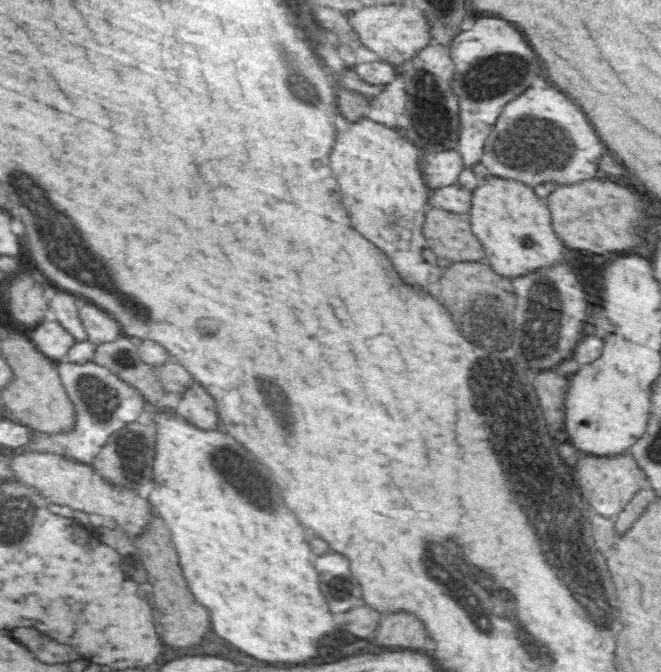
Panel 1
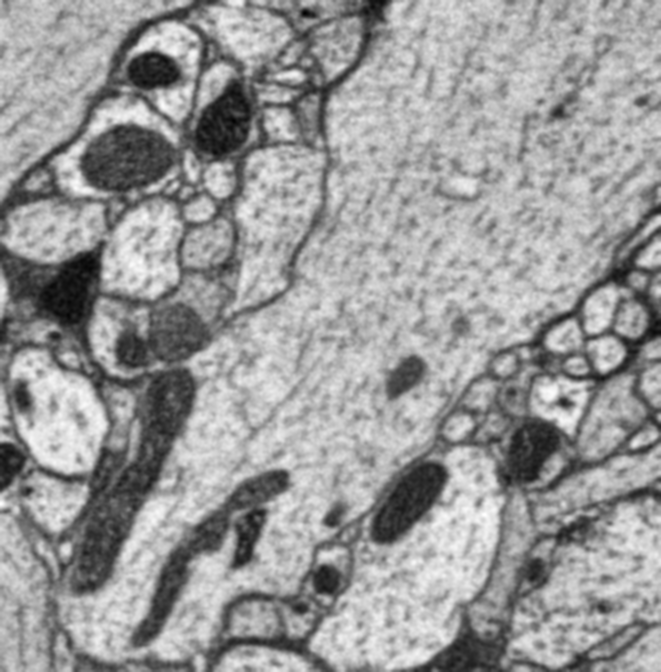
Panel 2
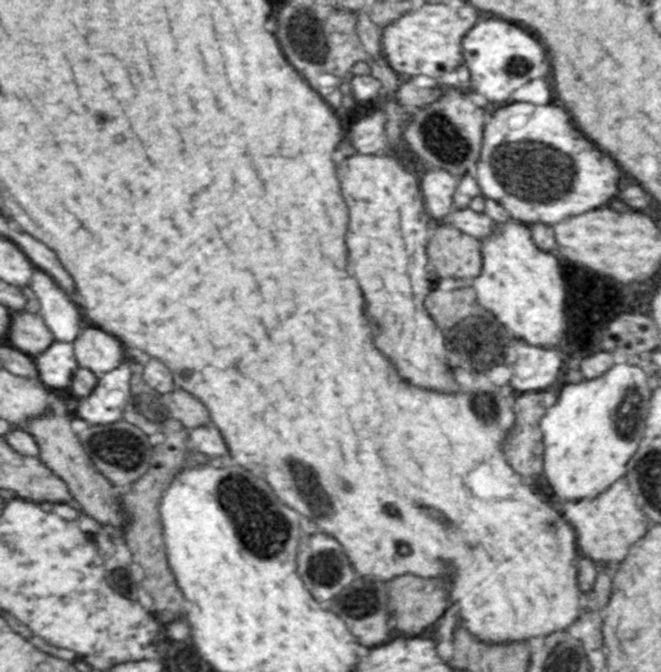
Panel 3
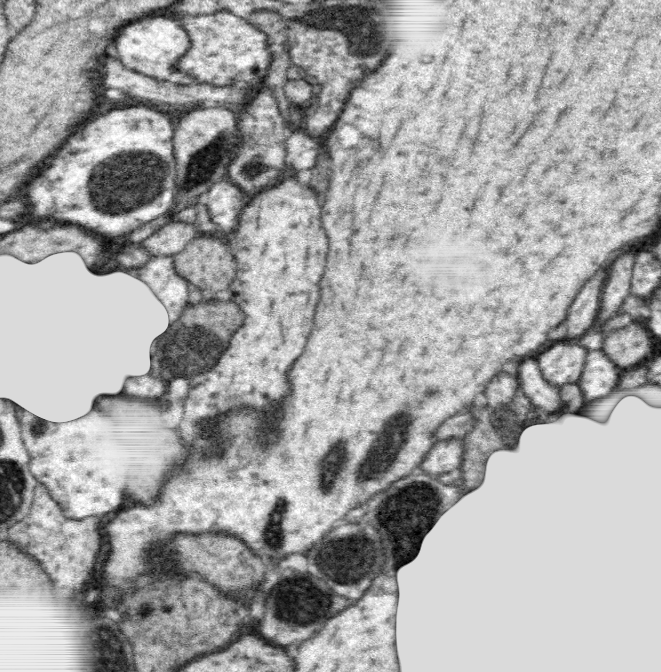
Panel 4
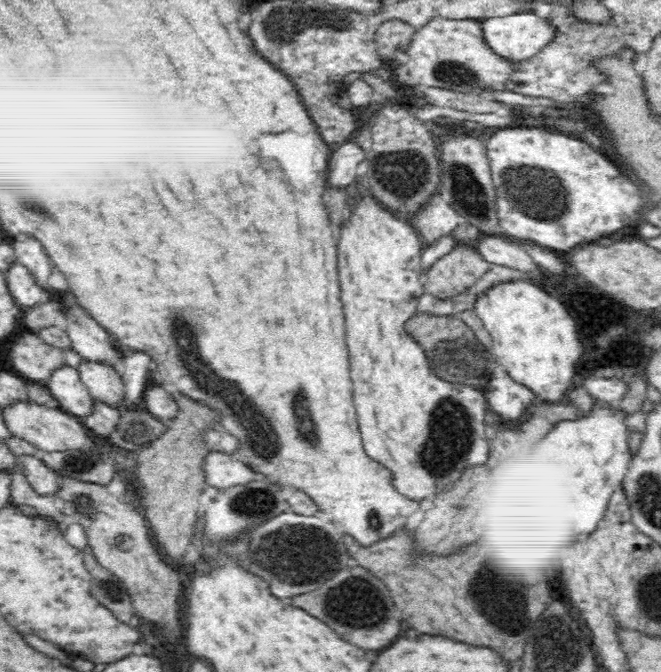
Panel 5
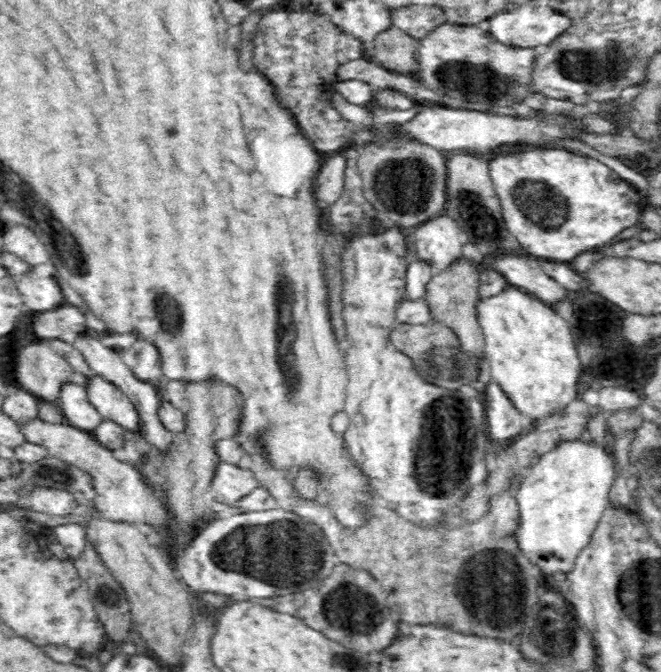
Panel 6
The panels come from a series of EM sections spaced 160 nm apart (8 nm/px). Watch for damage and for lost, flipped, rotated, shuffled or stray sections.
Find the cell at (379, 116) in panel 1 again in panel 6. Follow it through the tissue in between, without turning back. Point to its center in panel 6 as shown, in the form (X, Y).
(329, 181)

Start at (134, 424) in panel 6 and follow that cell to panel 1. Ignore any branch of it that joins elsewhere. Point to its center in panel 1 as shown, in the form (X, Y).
(101, 329)

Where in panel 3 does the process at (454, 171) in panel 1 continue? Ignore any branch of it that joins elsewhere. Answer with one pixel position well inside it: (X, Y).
(437, 185)

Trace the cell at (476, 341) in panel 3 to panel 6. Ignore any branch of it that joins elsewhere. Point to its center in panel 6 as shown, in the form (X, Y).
(440, 357)

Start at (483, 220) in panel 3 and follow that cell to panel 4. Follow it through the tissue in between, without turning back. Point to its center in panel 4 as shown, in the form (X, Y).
(168, 241)

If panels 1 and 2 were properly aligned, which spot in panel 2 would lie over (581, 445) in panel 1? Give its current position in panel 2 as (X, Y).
(79, 445)

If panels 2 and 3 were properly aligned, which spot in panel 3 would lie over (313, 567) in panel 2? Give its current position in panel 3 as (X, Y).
(347, 567)

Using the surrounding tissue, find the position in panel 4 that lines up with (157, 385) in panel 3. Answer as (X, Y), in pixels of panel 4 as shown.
(503, 385)

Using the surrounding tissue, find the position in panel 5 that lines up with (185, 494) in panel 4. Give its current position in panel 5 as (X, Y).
(475, 494)

